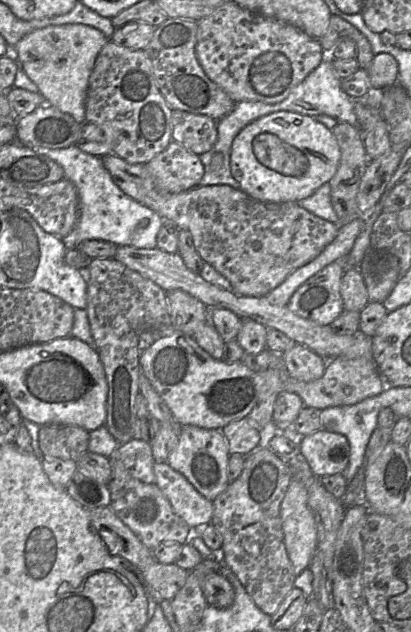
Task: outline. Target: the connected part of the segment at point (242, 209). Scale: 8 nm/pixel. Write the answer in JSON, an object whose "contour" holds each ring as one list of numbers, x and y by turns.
{"contour":[[115,154,101,158,126,195,174,221,179,229,188,230,203,261,227,278,238,295,265,296,296,269,316,259,338,235,339,225,315,216,297,202,263,202,229,185,197,185,180,193,167,193,156,184,145,164,130,164]]}

